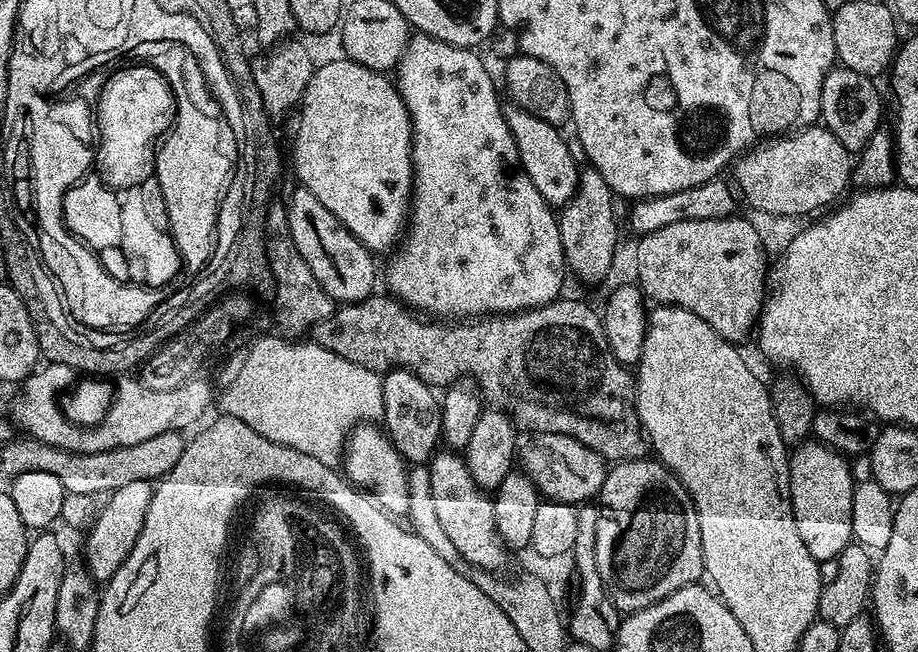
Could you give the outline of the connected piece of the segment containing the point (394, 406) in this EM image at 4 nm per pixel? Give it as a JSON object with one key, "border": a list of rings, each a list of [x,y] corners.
{"border":[[[393,368],[382,376],[382,402],[384,403],[384,415],[382,427],[392,439],[392,445],[402,454],[405,462],[412,466],[424,466],[431,461],[438,451],[438,445],[442,440],[440,431],[440,406],[434,388],[422,382],[418,377],[406,368]]]}

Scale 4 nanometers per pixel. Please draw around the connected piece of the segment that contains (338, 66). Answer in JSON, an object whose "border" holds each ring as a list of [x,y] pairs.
{"border":[[[347,58],[339,59],[332,60],[329,64],[322,65],[321,68],[319,65],[313,71],[310,82],[306,86],[304,97],[301,98],[298,105],[300,117],[296,120],[296,133],[292,136],[292,164],[296,167],[297,178],[300,179],[297,180],[299,187],[310,190],[310,194],[314,194],[314,198],[318,198],[318,202],[322,202],[322,206],[326,206],[326,210],[330,210],[330,214],[334,214],[334,218],[338,218],[338,222],[342,222],[342,226],[346,226],[346,230],[353,232],[358,238],[358,242],[365,244],[369,252],[379,254],[379,252],[385,251],[384,253],[387,253],[401,239],[402,229],[405,227],[406,217],[410,211],[412,199],[412,119],[395,83],[385,73],[375,72]]]}

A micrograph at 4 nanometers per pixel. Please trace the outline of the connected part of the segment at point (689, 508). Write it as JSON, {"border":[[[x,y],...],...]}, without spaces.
{"border":[[[633,458],[613,463],[607,469],[604,485],[598,493],[598,507],[598,574],[602,574],[608,597],[620,613],[637,612],[654,606],[662,598],[686,587],[687,584],[697,583],[705,575],[702,530],[698,526],[696,507],[682,482],[659,460]]]}

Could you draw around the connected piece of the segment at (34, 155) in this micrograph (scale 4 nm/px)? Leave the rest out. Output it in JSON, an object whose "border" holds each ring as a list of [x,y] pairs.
{"border":[[[46,99],[28,117],[30,192],[67,191],[74,182],[86,176],[87,169],[91,169],[94,156],[84,156],[84,152],[94,152],[93,147],[82,140],[81,131],[72,123],[74,114],[83,110],[83,104],[78,102],[62,103]]]}

